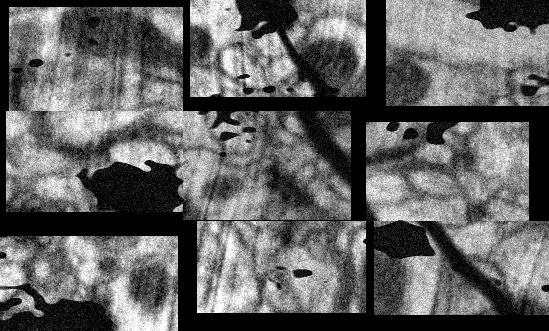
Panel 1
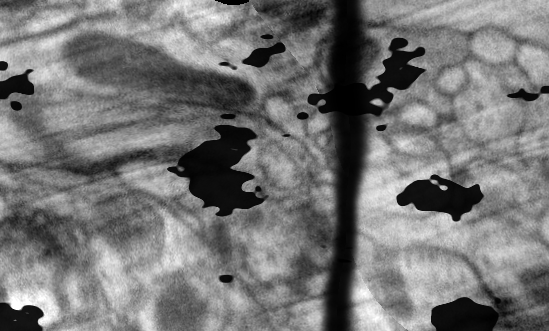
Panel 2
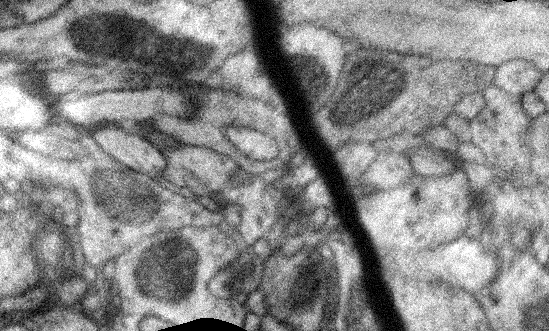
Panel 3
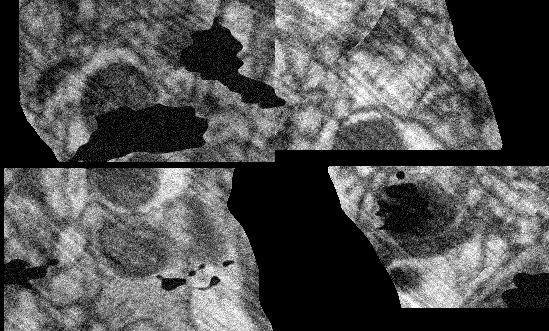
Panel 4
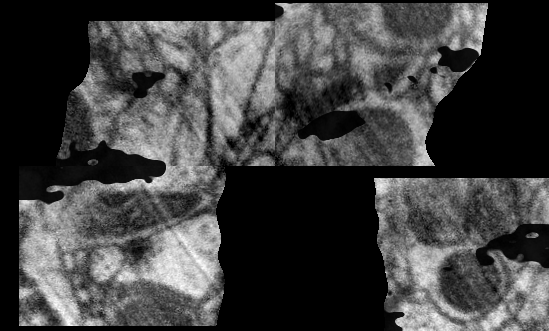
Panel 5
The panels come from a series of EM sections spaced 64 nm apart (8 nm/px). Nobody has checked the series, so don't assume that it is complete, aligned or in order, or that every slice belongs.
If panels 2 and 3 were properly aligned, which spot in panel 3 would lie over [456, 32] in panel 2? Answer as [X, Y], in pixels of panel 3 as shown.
[482, 63]

